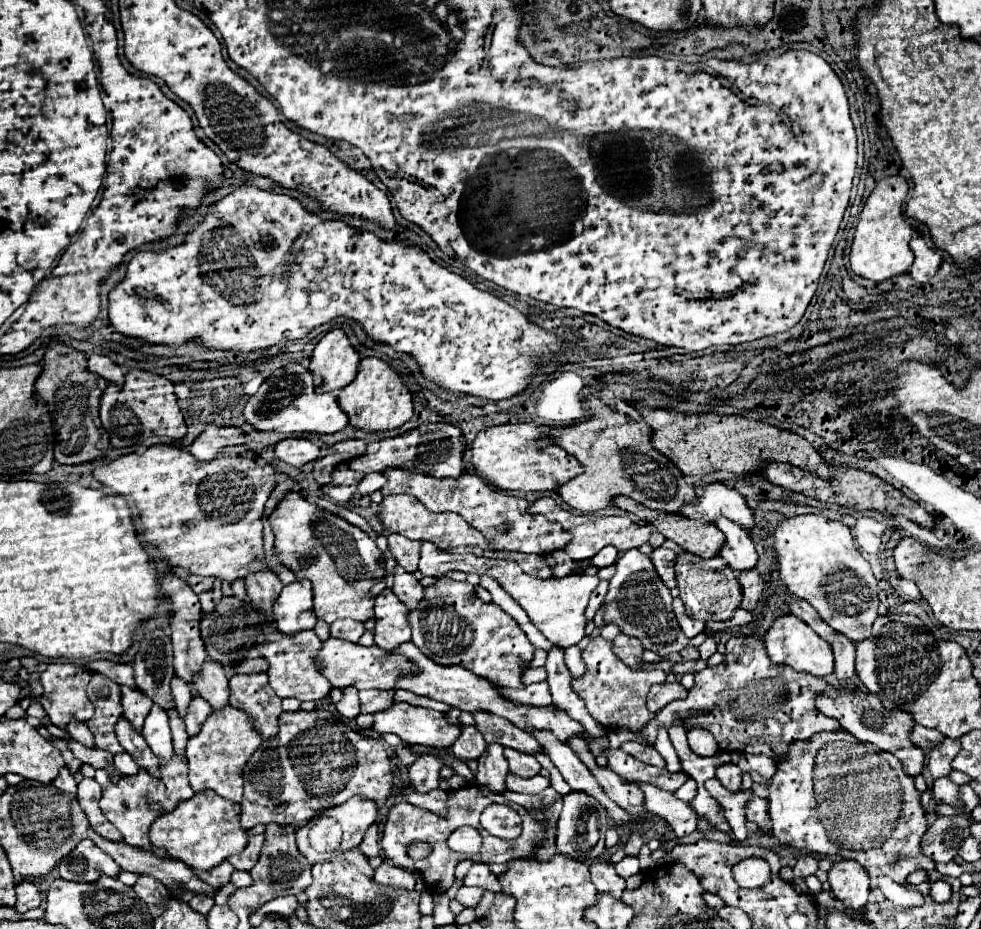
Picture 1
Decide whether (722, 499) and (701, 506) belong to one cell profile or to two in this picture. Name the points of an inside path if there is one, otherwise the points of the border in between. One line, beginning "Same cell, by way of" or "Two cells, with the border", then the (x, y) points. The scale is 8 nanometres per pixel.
Same cell, by way of (712, 499)

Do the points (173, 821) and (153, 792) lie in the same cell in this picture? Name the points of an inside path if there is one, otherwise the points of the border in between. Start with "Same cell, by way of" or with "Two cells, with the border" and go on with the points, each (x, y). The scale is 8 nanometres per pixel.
Two cells, with the border (165, 854), (165, 849), (159, 849), (150, 842), (148, 836), (150, 826), (156, 818), (171, 812), (181, 801), (192, 798), (195, 793)

